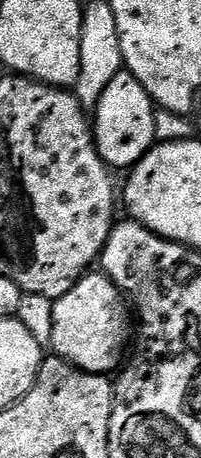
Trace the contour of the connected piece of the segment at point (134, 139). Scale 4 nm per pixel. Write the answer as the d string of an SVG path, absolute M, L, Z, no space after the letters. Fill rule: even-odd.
M125 69L118 71L116 77L108 81L108 89L104 89L92 111L94 143L107 167L133 169L154 148L158 139L159 118L156 104L148 89L144 89L144 85L136 81L132 72Z

